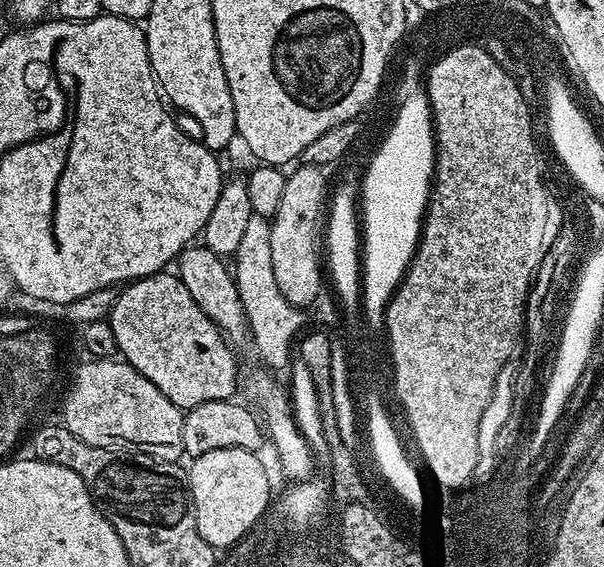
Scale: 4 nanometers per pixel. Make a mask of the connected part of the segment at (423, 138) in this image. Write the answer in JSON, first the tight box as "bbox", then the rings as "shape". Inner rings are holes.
{"bbox":[360,97,434,301],"shape":[[[410,97],[390,141],[381,139],[360,182],[360,225],[370,225],[370,301],[390,300],[418,247],[434,175],[434,123],[430,98]]]}

